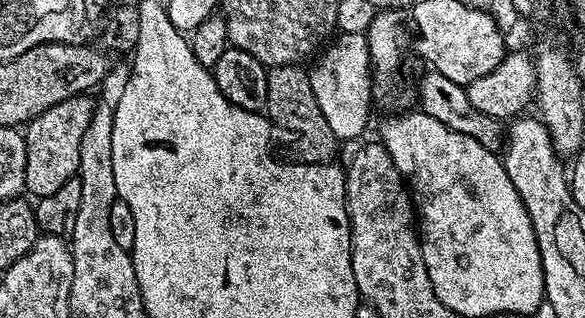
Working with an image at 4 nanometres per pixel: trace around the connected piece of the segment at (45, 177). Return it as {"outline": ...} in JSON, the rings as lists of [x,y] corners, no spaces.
{"outline":[[[73,93],[46,112],[39,113],[23,130],[26,143],[24,187],[29,194],[33,193],[33,198],[54,195],[64,183],[79,174],[78,151],[82,147],[82,135],[86,135],[86,127],[90,127],[94,108],[90,98],[88,93]]]}

